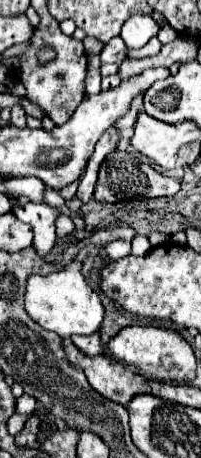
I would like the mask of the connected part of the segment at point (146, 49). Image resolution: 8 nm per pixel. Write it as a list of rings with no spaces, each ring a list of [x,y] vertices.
[[[153,37],[143,48],[138,50],[127,49],[127,55],[129,58],[144,58],[158,54],[163,45],[157,37]]]

